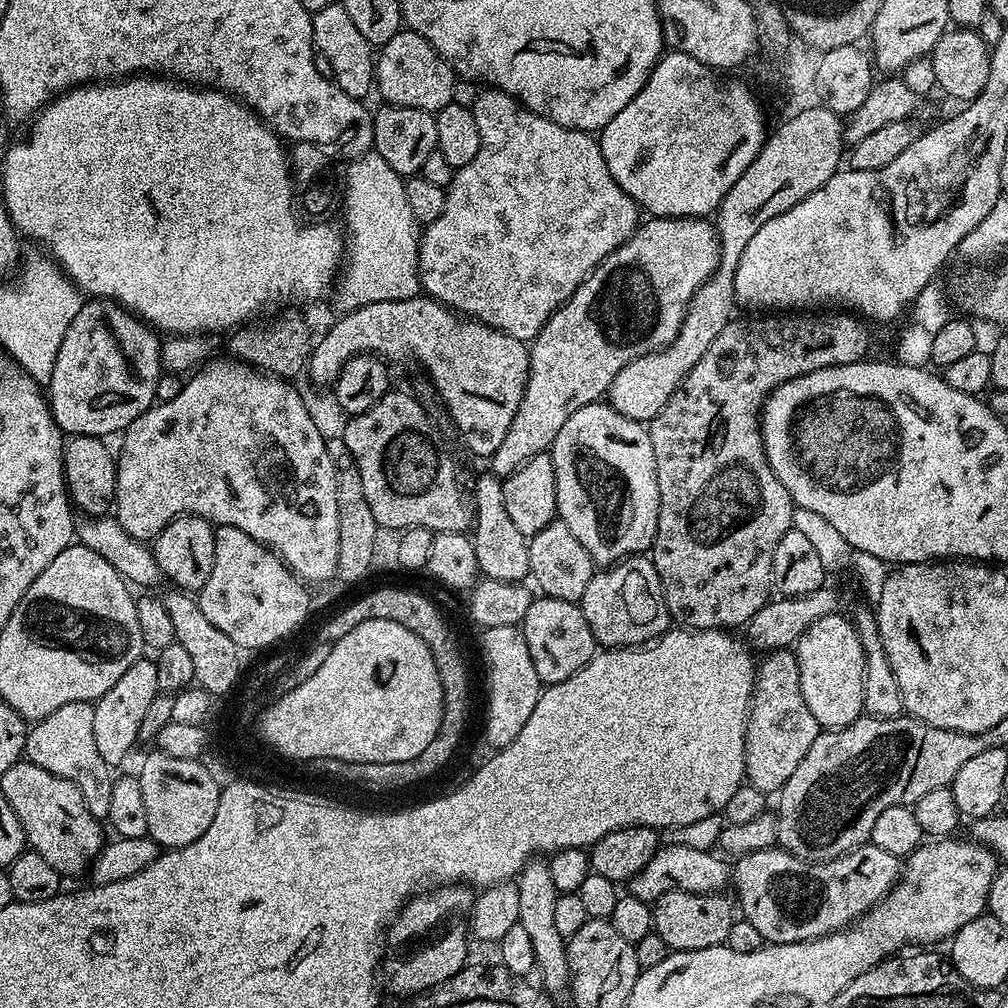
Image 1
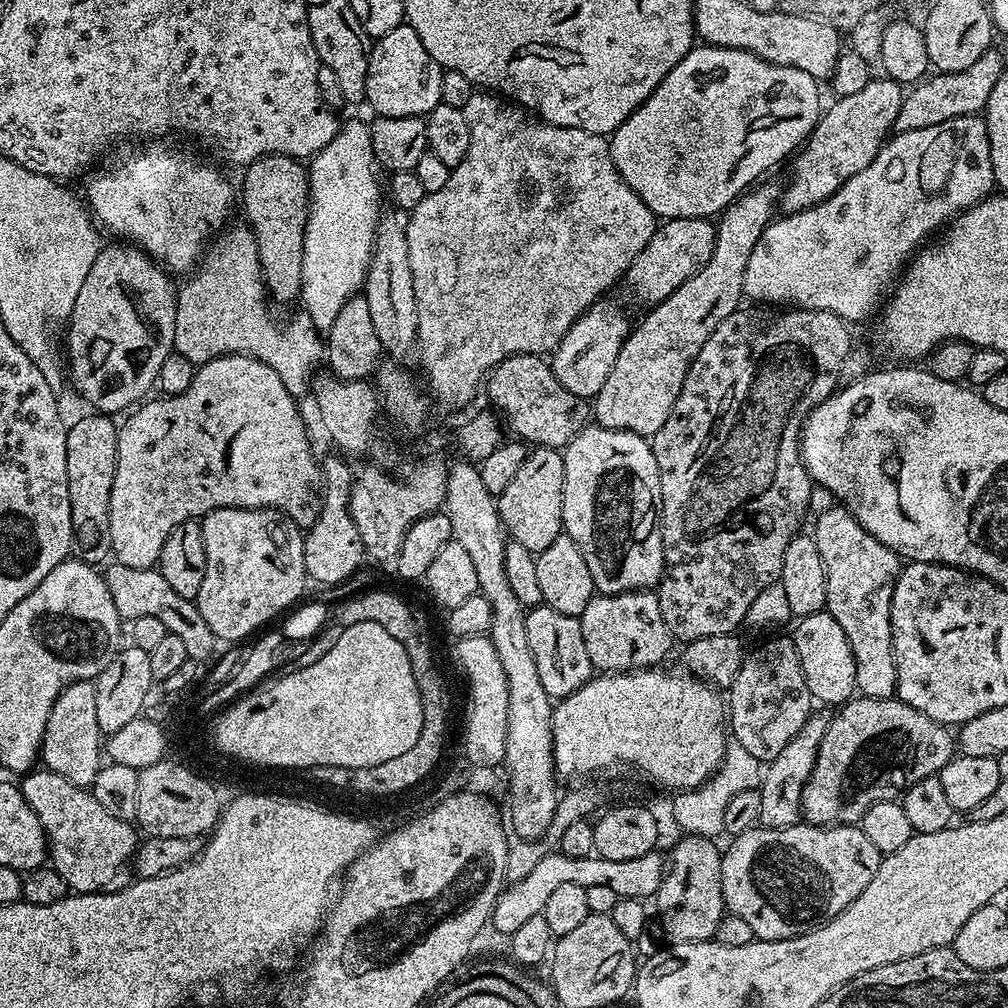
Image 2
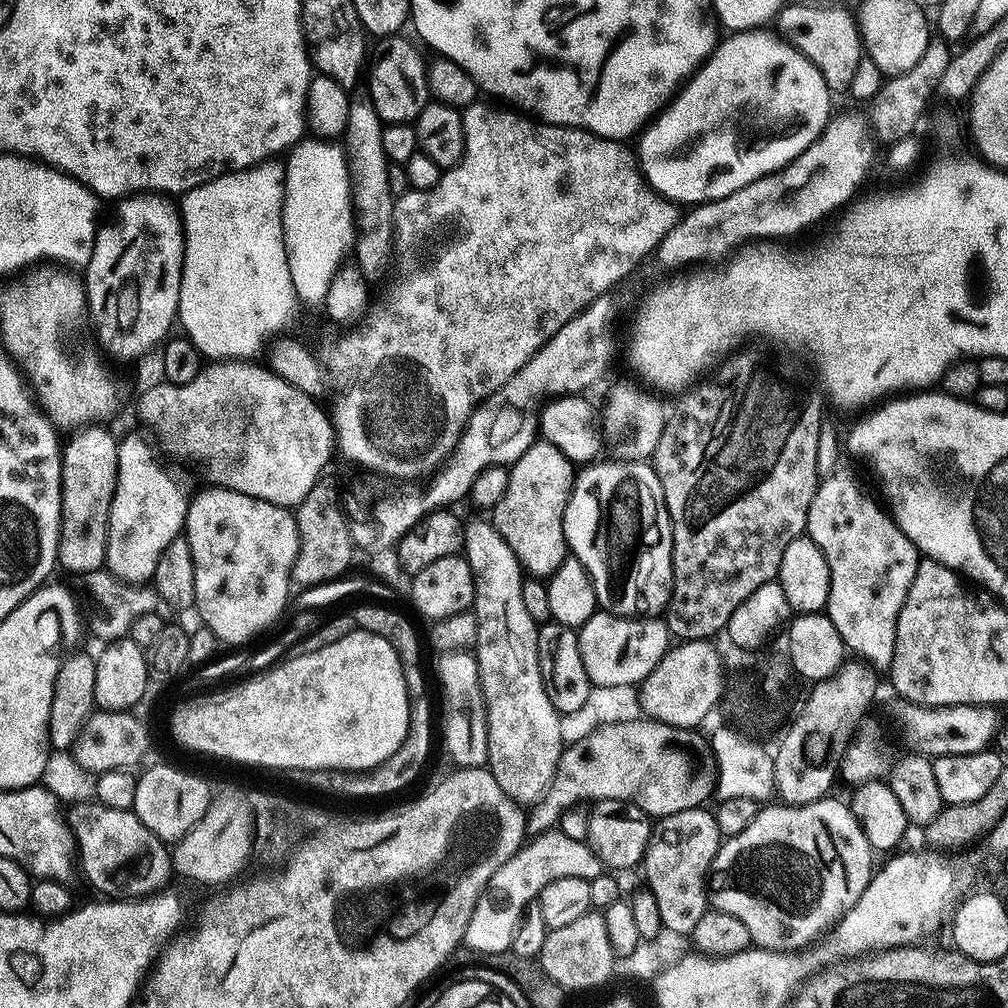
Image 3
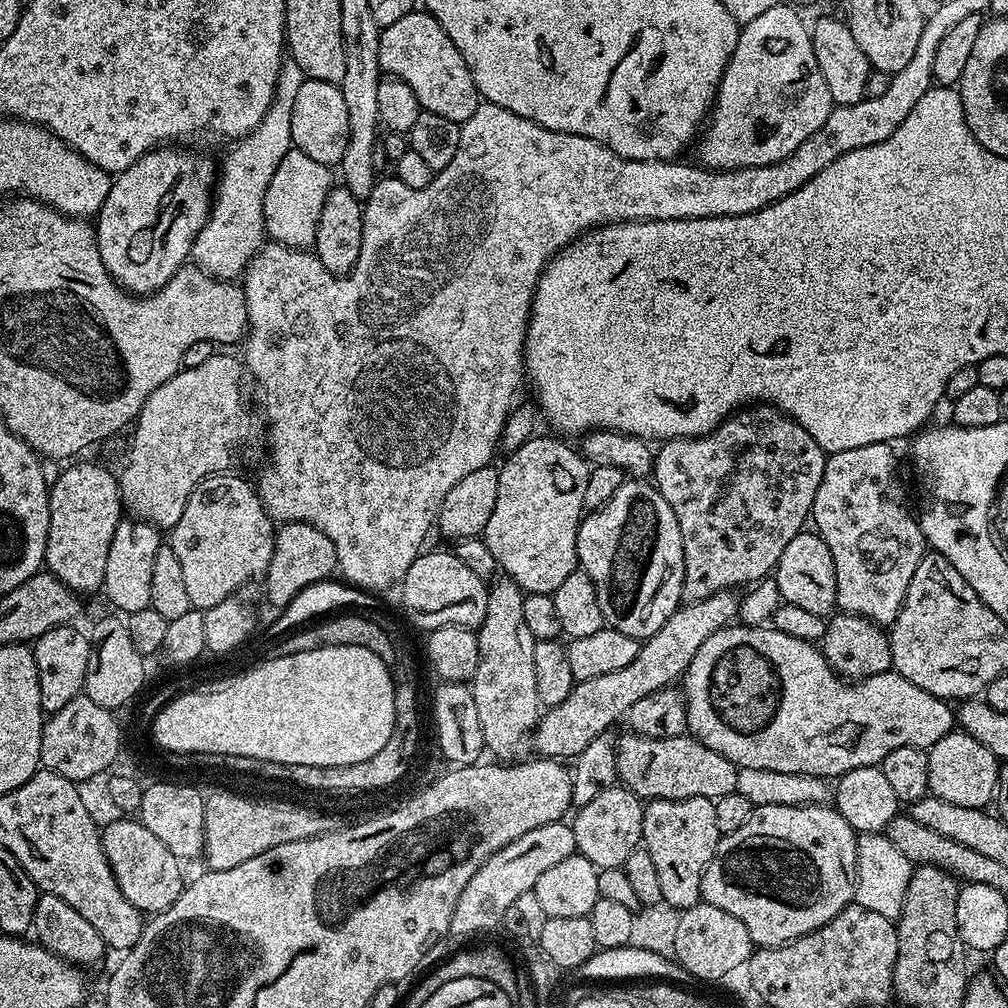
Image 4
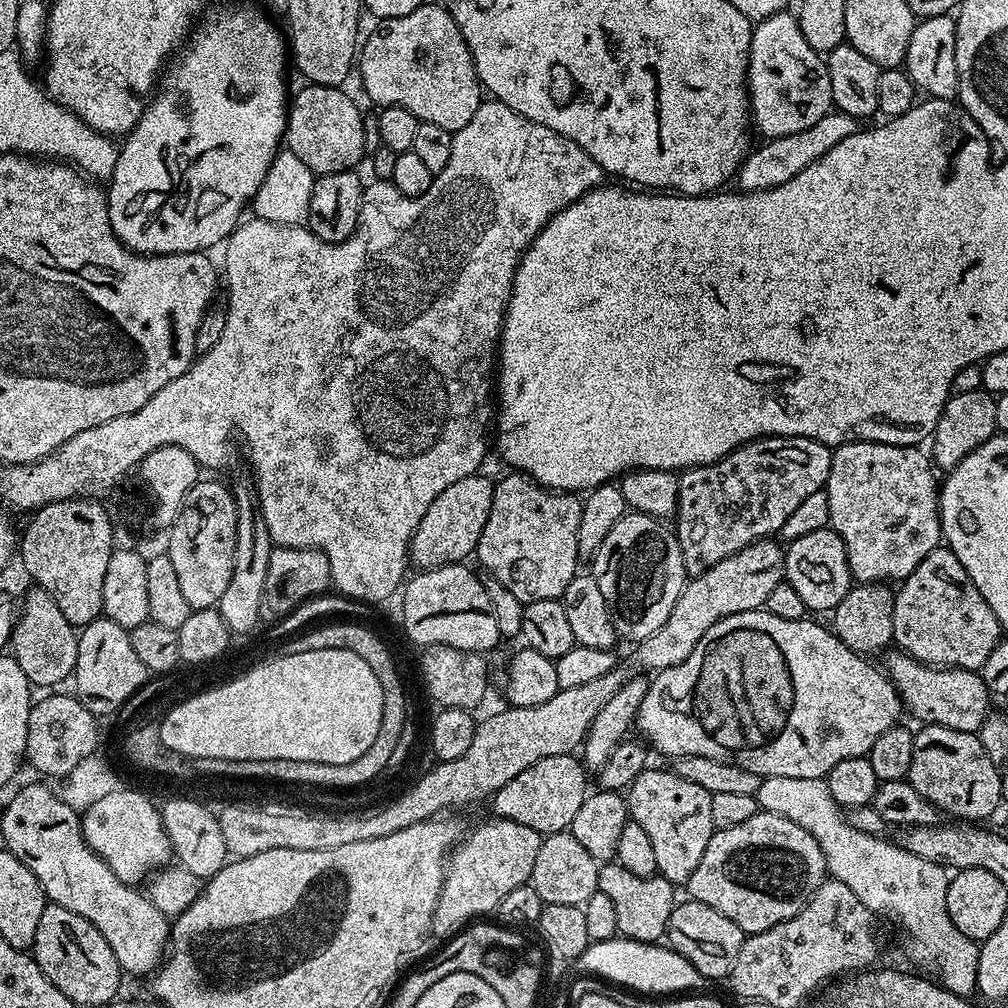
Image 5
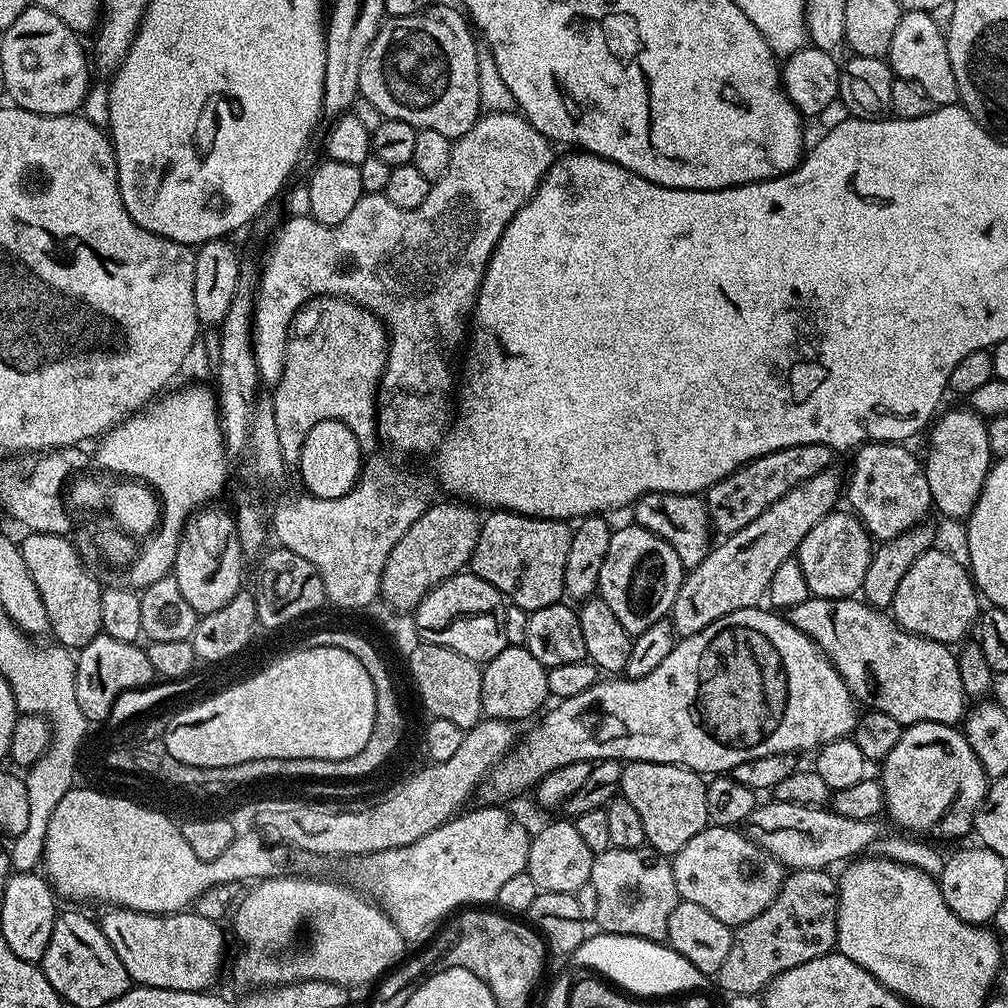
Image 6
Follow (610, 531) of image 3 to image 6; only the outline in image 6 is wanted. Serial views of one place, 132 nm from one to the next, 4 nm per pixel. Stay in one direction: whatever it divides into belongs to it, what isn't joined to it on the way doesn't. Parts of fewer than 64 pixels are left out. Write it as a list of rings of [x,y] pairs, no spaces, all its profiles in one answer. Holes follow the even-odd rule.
[[[635,522],[629,524],[629,528],[617,527],[613,531],[606,550],[606,562],[602,562],[598,596],[614,610],[624,629],[635,634],[645,632],[671,613],[686,569],[678,554],[674,554],[674,546]]]

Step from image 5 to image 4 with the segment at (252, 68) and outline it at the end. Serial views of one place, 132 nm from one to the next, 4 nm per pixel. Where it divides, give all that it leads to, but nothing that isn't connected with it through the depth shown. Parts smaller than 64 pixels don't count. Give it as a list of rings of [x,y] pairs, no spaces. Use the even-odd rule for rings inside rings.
[[[157,146],[133,162],[125,172],[119,173],[113,179],[110,194],[106,194],[106,202],[94,220],[98,250],[106,270],[121,289],[133,294],[156,292],[178,269],[185,267],[194,242],[208,221],[214,185],[218,180],[217,165],[215,168],[212,164],[200,164],[198,157],[179,152],[176,148],[179,147]]]

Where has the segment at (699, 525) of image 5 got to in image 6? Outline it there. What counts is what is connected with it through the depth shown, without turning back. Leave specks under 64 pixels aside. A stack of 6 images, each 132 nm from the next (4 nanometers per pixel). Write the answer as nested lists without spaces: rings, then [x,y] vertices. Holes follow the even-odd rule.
[[[821,444],[790,446],[752,460],[737,472],[731,472],[726,478],[722,478],[722,482],[709,488],[706,493],[708,520],[713,529],[721,537],[726,537],[750,526],[750,522],[754,522],[758,514],[774,506],[778,498],[782,498],[802,482],[814,478],[814,474],[829,467],[833,463],[832,456],[834,456],[833,449]]]

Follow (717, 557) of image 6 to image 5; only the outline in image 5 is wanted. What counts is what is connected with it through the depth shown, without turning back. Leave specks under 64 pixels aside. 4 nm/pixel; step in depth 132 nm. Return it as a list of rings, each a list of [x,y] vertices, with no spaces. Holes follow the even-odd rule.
[[[772,538],[755,540],[750,546],[738,550],[738,554],[722,558],[718,566],[710,566],[710,570],[691,577],[678,594],[678,602],[674,602],[670,618],[666,618],[650,638],[639,641],[637,662],[651,670],[678,666],[678,662],[686,662],[686,658],[690,658],[690,650],[698,646],[702,634],[706,634],[714,622],[722,622],[722,618],[730,618],[730,614],[763,609],[774,586],[785,583],[785,549],[779,548],[776,542]]]

